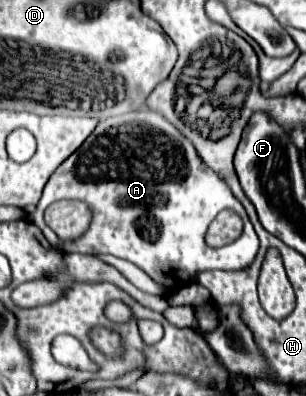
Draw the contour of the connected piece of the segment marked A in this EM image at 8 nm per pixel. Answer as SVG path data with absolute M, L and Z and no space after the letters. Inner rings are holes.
M138 110L138 112L128 112L122 116L102 120L96 126L96 130L92 132L92 136L88 136L86 142L56 168L56 172L50 176L48 184L44 186L42 198L36 206L36 212L32 212L28 216L30 222L34 222L44 232L44 236L50 240L50 244L60 244L60 240L46 226L44 210L52 202L62 200L62 198L84 200L92 206L92 212L94 212L90 230L76 242L64 244L66 252L112 254L112 256L124 258L124 260L136 264L138 268L142 268L152 280L164 284L168 292L174 292L180 286L186 286L190 282L190 276L196 272L244 270L254 262L258 248L260 248L260 240L248 220L244 206L234 198L230 188L210 168L204 166L204 162L198 158L196 150L186 140L186 136L182 132L178 132L176 128L172 128L172 124L168 124L168 120L164 120L156 112ZM222 210L234 210L244 222L244 232L232 244L226 244L222 248L210 248L206 244L204 236L206 236L210 222Z

